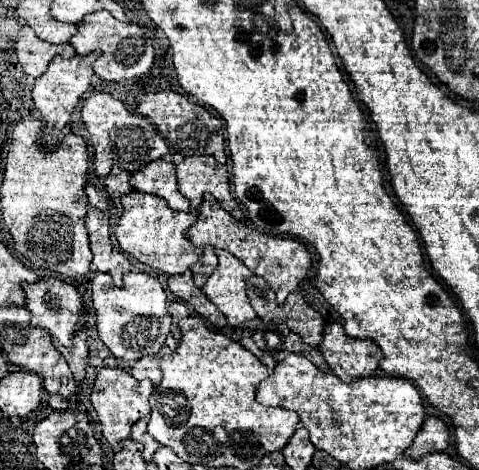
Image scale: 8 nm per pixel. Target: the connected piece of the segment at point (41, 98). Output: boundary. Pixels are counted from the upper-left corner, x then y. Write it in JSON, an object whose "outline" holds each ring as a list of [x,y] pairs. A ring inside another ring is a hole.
{"outline":[[[74,56],[70,60],[54,58],[50,62],[48,70],[44,72],[44,76],[36,78],[36,84],[34,84],[31,94],[34,106],[42,114],[42,120],[48,122],[52,128],[64,128],[70,120],[72,110],[76,108],[76,104],[80,102],[84,92],[90,88],[92,76],[94,76],[94,72],[92,72],[92,64],[90,64],[88,56]]]}

